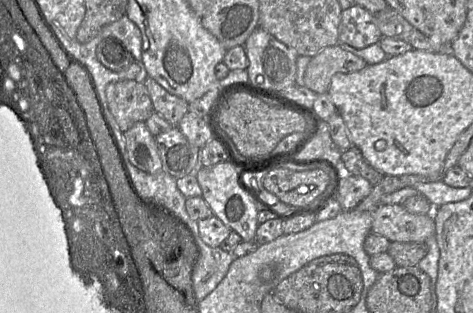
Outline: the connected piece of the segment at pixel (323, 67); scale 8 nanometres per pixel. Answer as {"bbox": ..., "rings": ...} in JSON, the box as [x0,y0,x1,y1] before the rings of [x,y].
{"bbox":[304,44,367,94],"rings":[[[336,44],[311,57],[304,74],[304,86],[317,94],[327,93],[333,75],[358,72],[367,62]]]}

